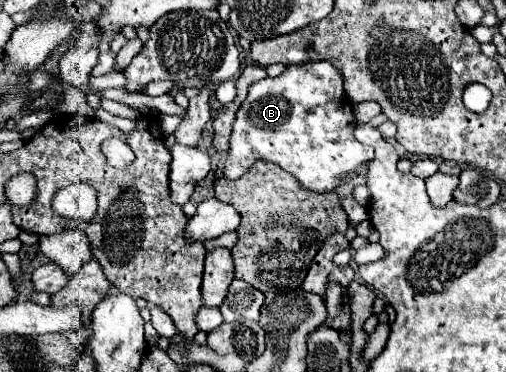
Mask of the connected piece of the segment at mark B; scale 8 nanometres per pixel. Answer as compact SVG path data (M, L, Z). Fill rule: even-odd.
M324 61L316 63L302 63L296 67L288 67L278 77L266 77L262 81L256 81L248 89L246 101L240 105L236 113L236 121L232 125L232 151L228 151L226 163L224 163L224 175L228 179L236 179L238 175L246 173L254 161L270 161L280 165L284 171L288 171L292 177L300 181L300 185L314 193L330 193L336 191L340 181L348 177L356 167L370 161L374 157L374 149L370 145L362 145L354 137L356 119L352 113L352 103L344 95L342 89L342 73Z

